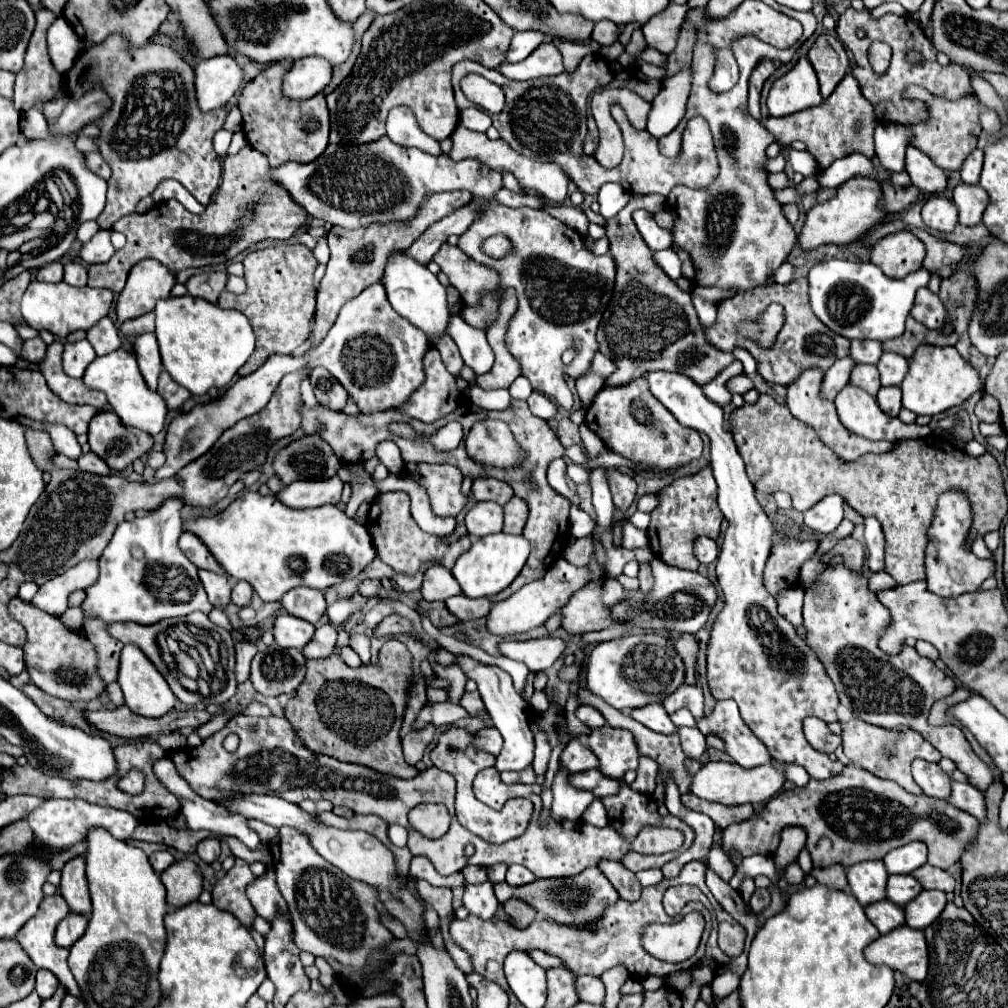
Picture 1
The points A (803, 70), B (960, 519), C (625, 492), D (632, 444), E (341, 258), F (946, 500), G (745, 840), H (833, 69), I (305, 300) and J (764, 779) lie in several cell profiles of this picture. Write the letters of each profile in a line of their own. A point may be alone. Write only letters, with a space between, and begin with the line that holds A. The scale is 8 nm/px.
A
B F
C
D
E
G
H
I
J

